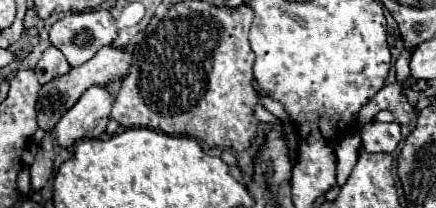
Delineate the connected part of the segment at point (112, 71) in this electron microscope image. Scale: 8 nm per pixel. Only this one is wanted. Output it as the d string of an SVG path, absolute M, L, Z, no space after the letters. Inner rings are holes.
M105 45L85 65L71 67L69 73L61 75L61 77L53 77L53 81L49 81L49 83L45 83L41 87L41 93L39 93L39 99L37 99L39 127L43 131L51 131L57 125L57 121L61 119L61 115L65 111L69 111L79 101L79 97L85 93L85 89L89 89L93 85L105 87L105 85L109 85L115 79L123 79L125 73L129 73L131 61L133 61L133 51L131 49L115 47L115 45Z

